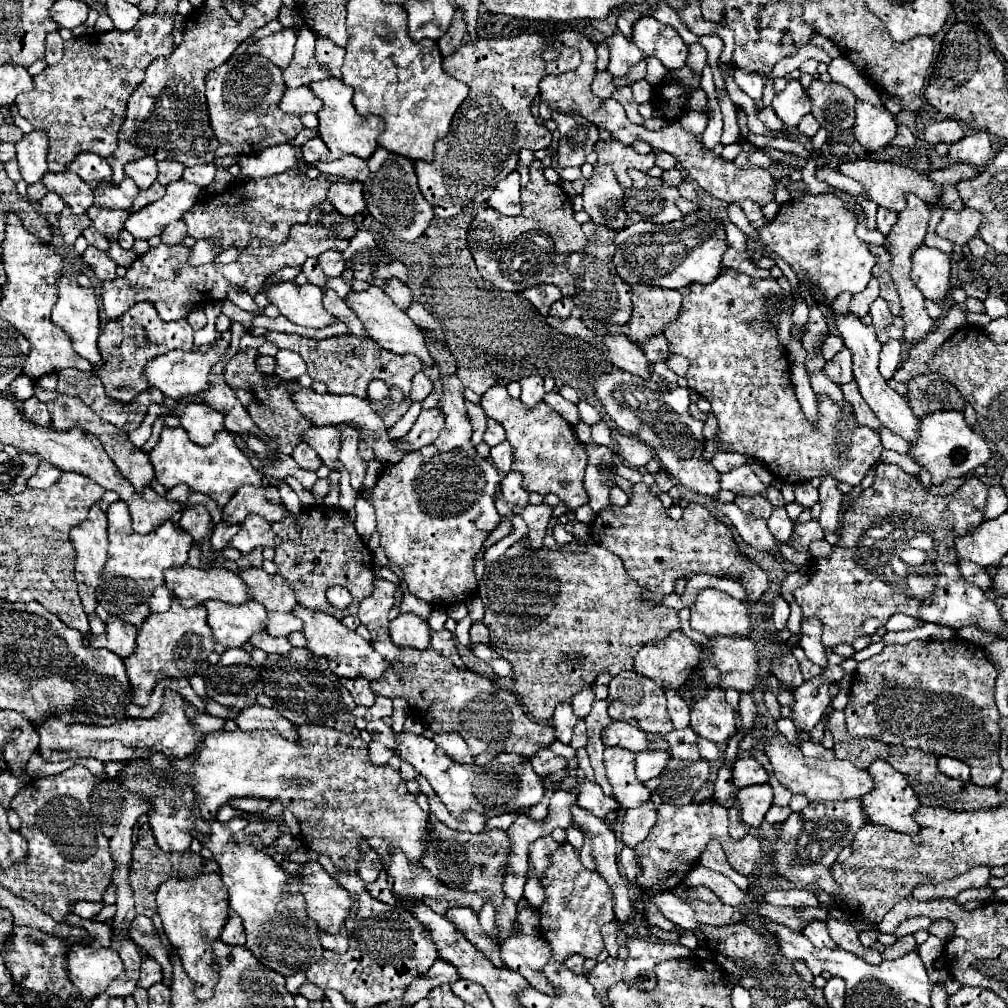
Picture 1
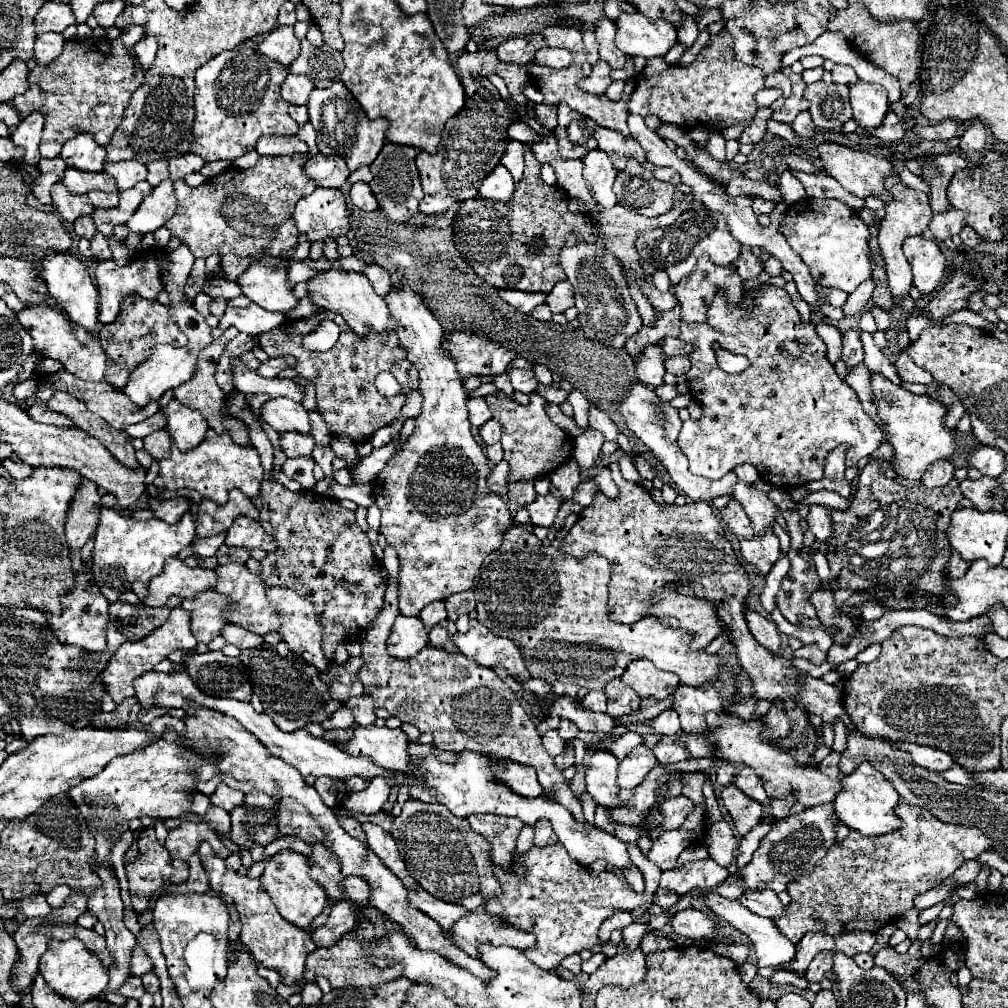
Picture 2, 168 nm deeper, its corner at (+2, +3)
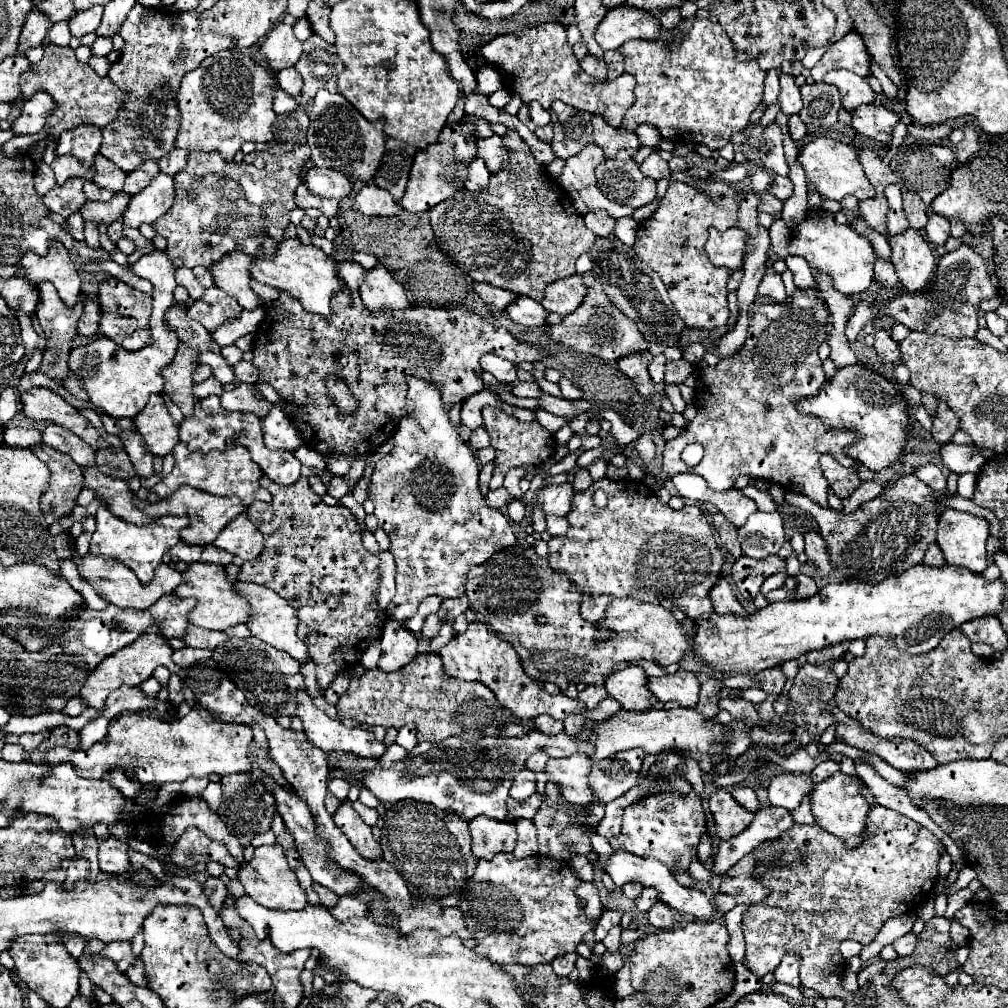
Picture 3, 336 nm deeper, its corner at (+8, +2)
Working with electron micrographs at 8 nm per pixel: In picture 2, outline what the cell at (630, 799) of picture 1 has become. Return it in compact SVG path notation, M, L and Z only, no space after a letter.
M607 751L593 753L587 763L585 785L587 785L587 793L593 797L593 801L597 805L603 805L603 807L619 807L621 805L621 801L617 797L619 789L615 783L617 765L619 765L619 761L615 759L615 755L611 755Z

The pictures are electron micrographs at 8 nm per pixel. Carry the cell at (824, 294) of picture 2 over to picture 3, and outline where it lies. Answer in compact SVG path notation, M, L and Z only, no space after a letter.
M787 256L785 264L793 272L793 280L795 280L795 286L799 290L815 290L817 296L821 294L819 292L819 284L817 284L817 280L813 276L813 270L811 270L811 266L807 266L807 262L803 258L799 258L799 256Z

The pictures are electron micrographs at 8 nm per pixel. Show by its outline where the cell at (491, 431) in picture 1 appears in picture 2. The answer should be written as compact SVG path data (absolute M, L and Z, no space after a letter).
M489 419L485 425L481 425L479 435L481 435L485 445L493 445L493 443L497 443L501 439L501 427L497 425L495 419Z

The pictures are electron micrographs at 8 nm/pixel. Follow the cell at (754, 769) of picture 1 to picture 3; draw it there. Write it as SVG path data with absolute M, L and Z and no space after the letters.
M735 786L735 788L731 788L731 794L733 794L733 798L735 798L743 808L747 808L747 810L751 810L751 812L757 812L759 800L757 800L757 794L755 794L753 788Z

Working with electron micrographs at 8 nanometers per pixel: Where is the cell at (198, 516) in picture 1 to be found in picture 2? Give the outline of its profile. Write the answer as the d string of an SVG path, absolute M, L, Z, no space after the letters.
M183 497L169 499L169 501L149 499L149 509L155 513L157 519L161 519L165 523L173 523L173 519L179 519L185 511L189 511L189 503Z

